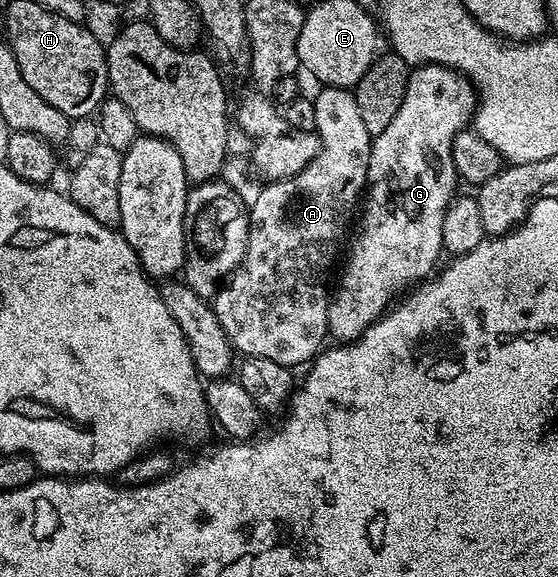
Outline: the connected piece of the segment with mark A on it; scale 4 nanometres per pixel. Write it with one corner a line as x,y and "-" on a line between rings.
322,86
318,88
318,93
313,93
312,99
315,106
315,126
313,131
318,133
318,143
320,145
318,153
292,178
275,180
265,185
266,189
255,198
254,204
249,205
250,213
250,233
246,243
246,253
242,256
242,261
238,267
230,273
228,279
219,287
218,291
212,297
212,307
220,326
224,326
224,334
228,334
231,344
243,357
256,356
258,358
272,358
272,362
280,362
287,366
294,364
305,365
313,361
319,352
323,351
324,345
328,340
330,327
328,326
328,310
330,309
331,289
326,289
326,283
330,280
330,267
334,264
334,259
338,256
338,243
342,240
342,235
346,232
346,227
350,224
350,219
355,219
356,209
359,207
358,199
363,199
368,185
368,166
370,165
370,145
372,138
368,134
368,126
364,126
364,118
360,118
360,106
356,106
356,98
349,87
329,87

